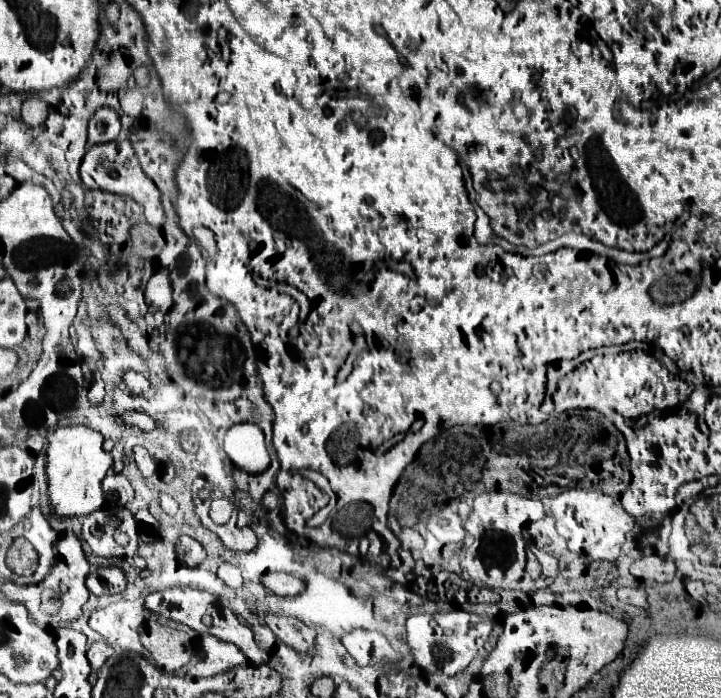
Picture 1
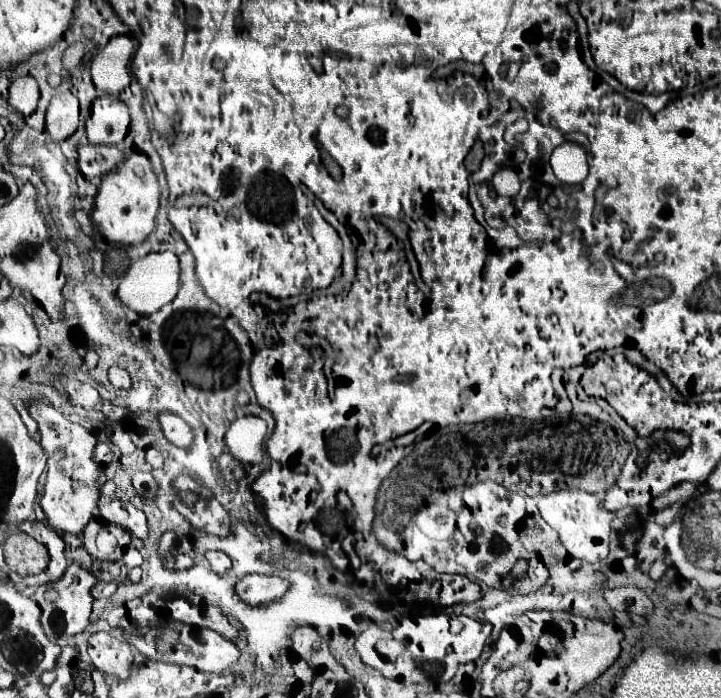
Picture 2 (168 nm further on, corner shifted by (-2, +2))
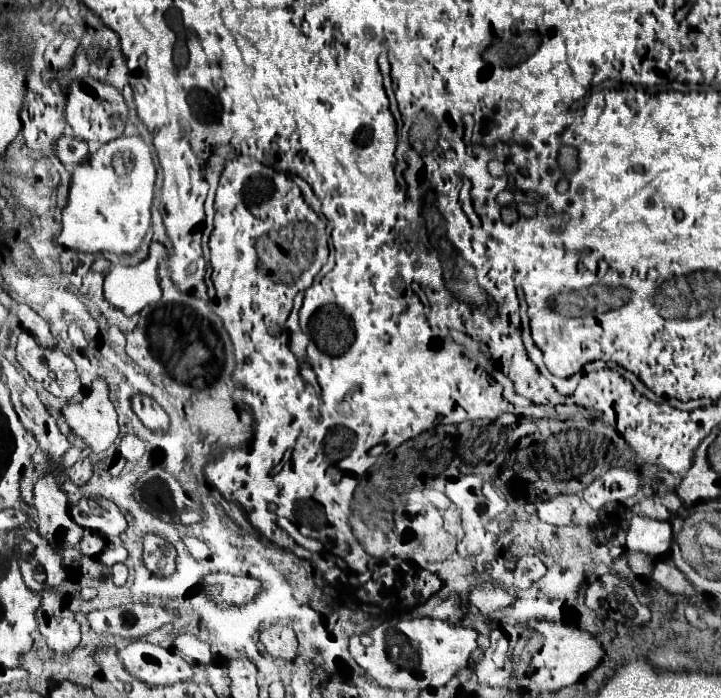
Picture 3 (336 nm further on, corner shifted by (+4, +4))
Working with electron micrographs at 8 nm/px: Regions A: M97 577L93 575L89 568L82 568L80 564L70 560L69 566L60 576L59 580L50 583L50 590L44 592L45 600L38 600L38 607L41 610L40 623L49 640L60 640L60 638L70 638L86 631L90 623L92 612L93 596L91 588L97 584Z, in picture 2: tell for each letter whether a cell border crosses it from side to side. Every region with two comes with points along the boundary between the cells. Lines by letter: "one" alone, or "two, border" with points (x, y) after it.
A: one

